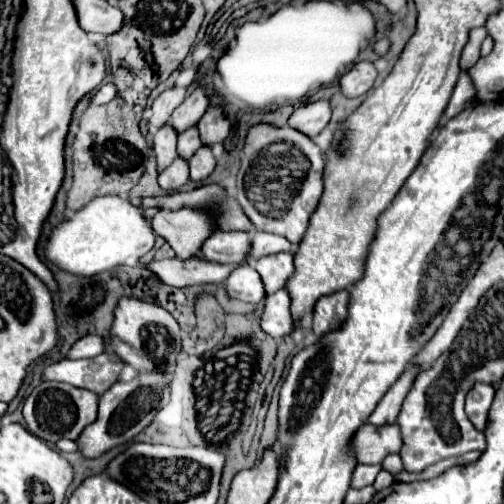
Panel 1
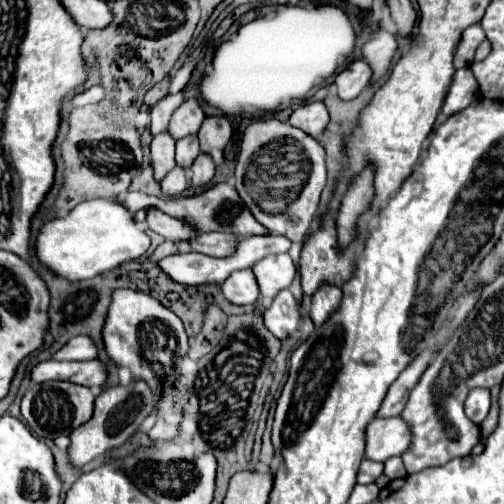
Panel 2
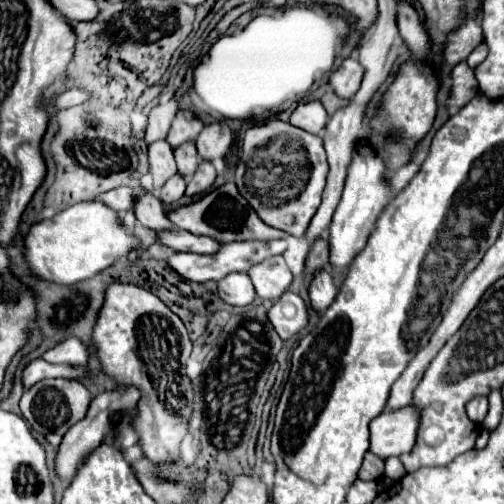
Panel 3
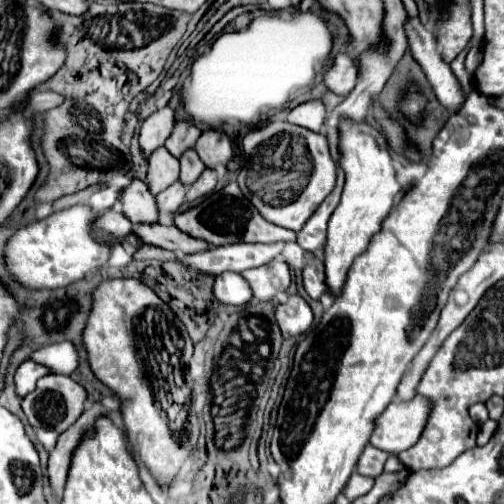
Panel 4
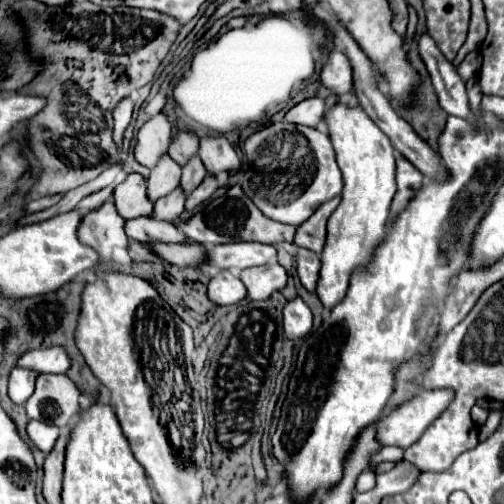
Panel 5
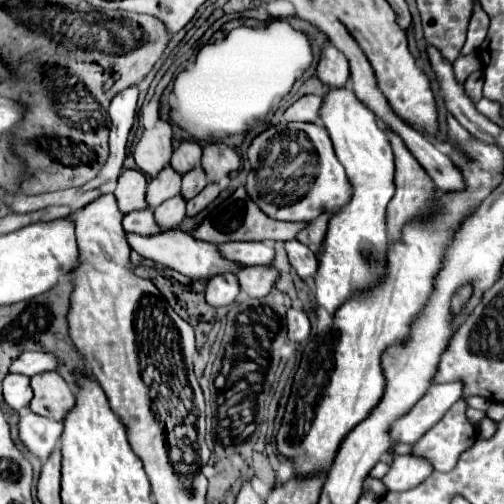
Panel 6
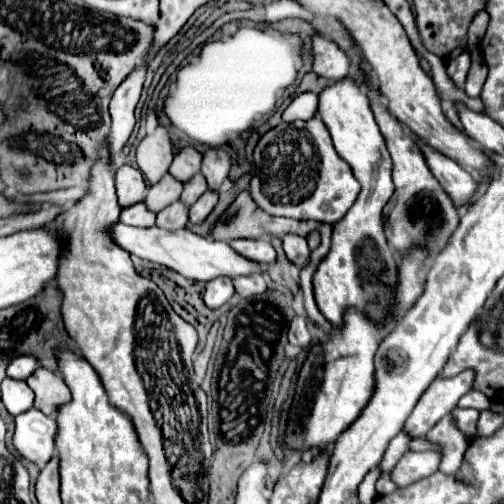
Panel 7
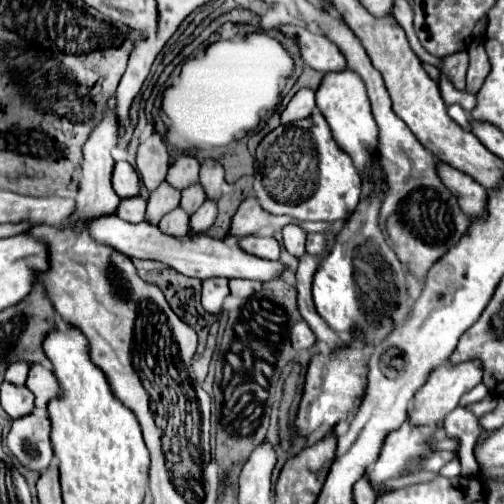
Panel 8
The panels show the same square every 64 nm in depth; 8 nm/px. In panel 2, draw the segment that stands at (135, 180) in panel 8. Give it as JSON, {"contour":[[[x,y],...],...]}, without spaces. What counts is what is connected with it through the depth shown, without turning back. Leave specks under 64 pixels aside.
{"contour":[[[148,210],[148,226],[174,244],[188,242],[192,236],[196,236],[192,224],[184,224],[184,220],[176,220],[160,210]]]}

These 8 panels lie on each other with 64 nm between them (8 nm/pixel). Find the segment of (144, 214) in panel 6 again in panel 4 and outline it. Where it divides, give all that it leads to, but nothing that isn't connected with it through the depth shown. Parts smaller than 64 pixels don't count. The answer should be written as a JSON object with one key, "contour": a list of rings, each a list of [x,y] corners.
{"contour":[[[136,224],[132,232],[142,238],[146,244],[154,244],[172,252],[202,252],[208,250],[210,244],[206,240],[196,240],[188,236],[186,232],[180,232],[176,226],[166,226],[166,224]]]}

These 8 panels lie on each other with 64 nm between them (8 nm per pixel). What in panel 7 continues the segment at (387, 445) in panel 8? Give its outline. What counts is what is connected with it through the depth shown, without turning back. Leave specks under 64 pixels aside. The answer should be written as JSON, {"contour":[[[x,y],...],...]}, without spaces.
{"contour":[[[398,434],[392,438],[382,462],[380,462],[380,468],[384,470],[384,474],[390,474],[390,470],[396,466],[396,462],[402,458],[402,454],[408,450],[408,444],[410,444],[410,438],[406,434]]]}

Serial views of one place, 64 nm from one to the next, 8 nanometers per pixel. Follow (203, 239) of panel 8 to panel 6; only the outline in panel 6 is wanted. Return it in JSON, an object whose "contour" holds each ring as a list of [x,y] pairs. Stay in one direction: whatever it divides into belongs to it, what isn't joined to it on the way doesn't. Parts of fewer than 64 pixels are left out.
{"contour":[[[172,230],[172,232],[162,232],[162,234],[154,234],[154,236],[136,236],[136,234],[126,234],[128,244],[132,250],[136,250],[138,254],[142,254],[144,258],[150,258],[154,262],[160,262],[168,268],[176,268],[176,272],[184,274],[184,276],[192,276],[192,278],[212,278],[212,270],[216,270],[218,274],[224,272],[234,272],[238,270],[236,264],[232,264],[230,260],[224,260],[218,252],[218,248],[210,242],[202,242],[192,238],[190,234],[182,232],[182,230]]]}

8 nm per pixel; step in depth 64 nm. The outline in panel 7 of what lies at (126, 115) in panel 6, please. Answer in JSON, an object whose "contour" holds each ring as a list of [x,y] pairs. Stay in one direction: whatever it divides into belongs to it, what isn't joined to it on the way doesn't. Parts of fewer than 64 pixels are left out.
{"contour":[[[146,68],[134,70],[114,92],[110,100],[110,116],[112,116],[112,128],[110,128],[110,158],[114,164],[116,152],[120,152],[126,144],[126,140],[132,134],[134,128],[134,108],[138,104],[142,84],[144,84]]]}

